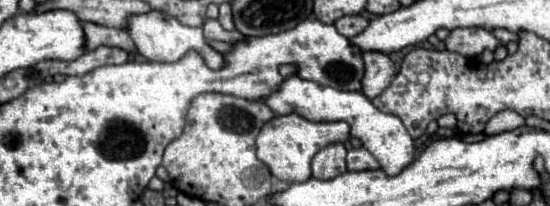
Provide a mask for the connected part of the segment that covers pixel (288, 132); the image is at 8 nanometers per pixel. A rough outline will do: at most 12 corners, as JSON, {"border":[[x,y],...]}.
{"border":[[271,118],[257,158],[283,182],[311,178],[311,158],[349,140],[347,122]]}

